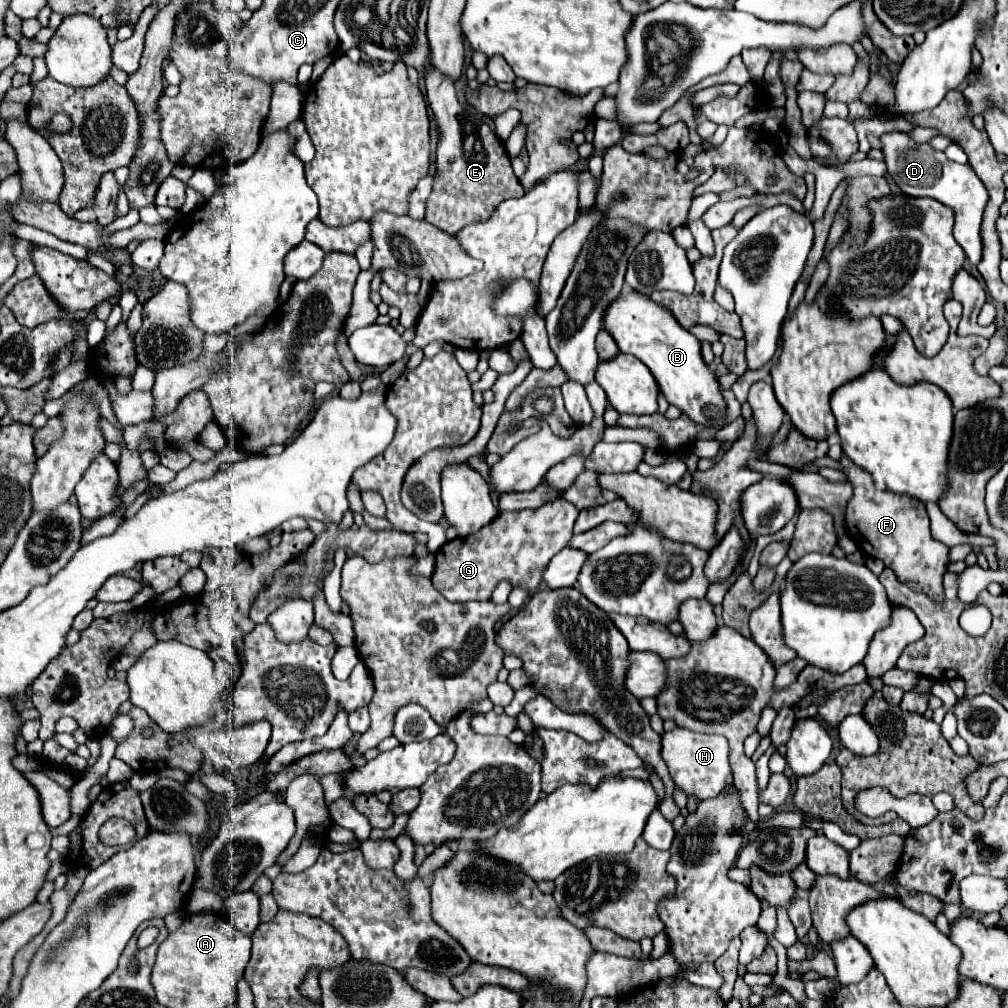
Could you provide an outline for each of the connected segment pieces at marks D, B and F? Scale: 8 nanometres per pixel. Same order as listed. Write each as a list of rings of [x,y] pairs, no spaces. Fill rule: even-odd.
[[[889,132],[881,136],[885,164],[893,176],[893,182],[909,196],[929,196],[937,202],[953,208],[955,228],[953,236],[959,246],[965,250],[971,266],[977,266],[983,258],[983,240],[981,240],[981,218],[987,206],[987,190],[977,178],[969,164],[957,164],[947,160],[943,152],[933,150],[929,144],[915,144],[909,136],[901,132]]]
[[[625,286],[623,292],[605,308],[603,328],[613,336],[621,352],[637,356],[651,370],[669,404],[681,408],[681,412],[693,418],[693,422],[713,428],[723,426],[725,402],[717,376],[707,364],[703,364],[699,340],[691,332],[683,330],[683,326],[679,326],[669,308]]]
[[[843,458],[841,464],[855,490],[847,508],[847,524],[849,536],[859,542],[859,550],[874,559],[883,560],[884,565],[895,570],[895,574],[909,586],[941,600],[941,578],[949,564],[949,548],[931,538],[925,504],[909,494],[875,488],[871,474],[855,466],[849,458]]]

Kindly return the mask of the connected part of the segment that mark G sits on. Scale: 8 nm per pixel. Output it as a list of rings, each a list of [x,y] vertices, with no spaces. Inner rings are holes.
[[[561,498],[539,510],[499,512],[497,518],[479,532],[469,538],[455,538],[439,548],[431,578],[433,586],[449,602],[491,600],[491,592],[501,580],[511,582],[511,586],[521,586],[527,592],[535,592],[543,582],[543,572],[549,560],[571,542],[577,514],[575,506]]]

